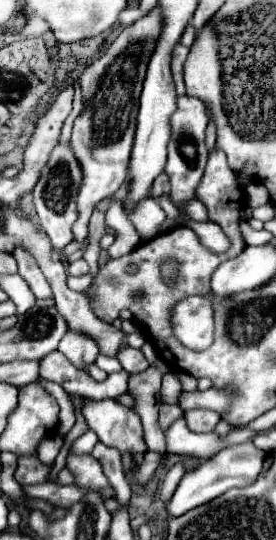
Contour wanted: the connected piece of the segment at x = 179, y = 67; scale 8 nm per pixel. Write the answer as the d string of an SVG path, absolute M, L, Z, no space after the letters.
M180 43L172 51L172 75L174 75L178 95L184 95L184 61L188 53L190 53L190 47L184 47Z

